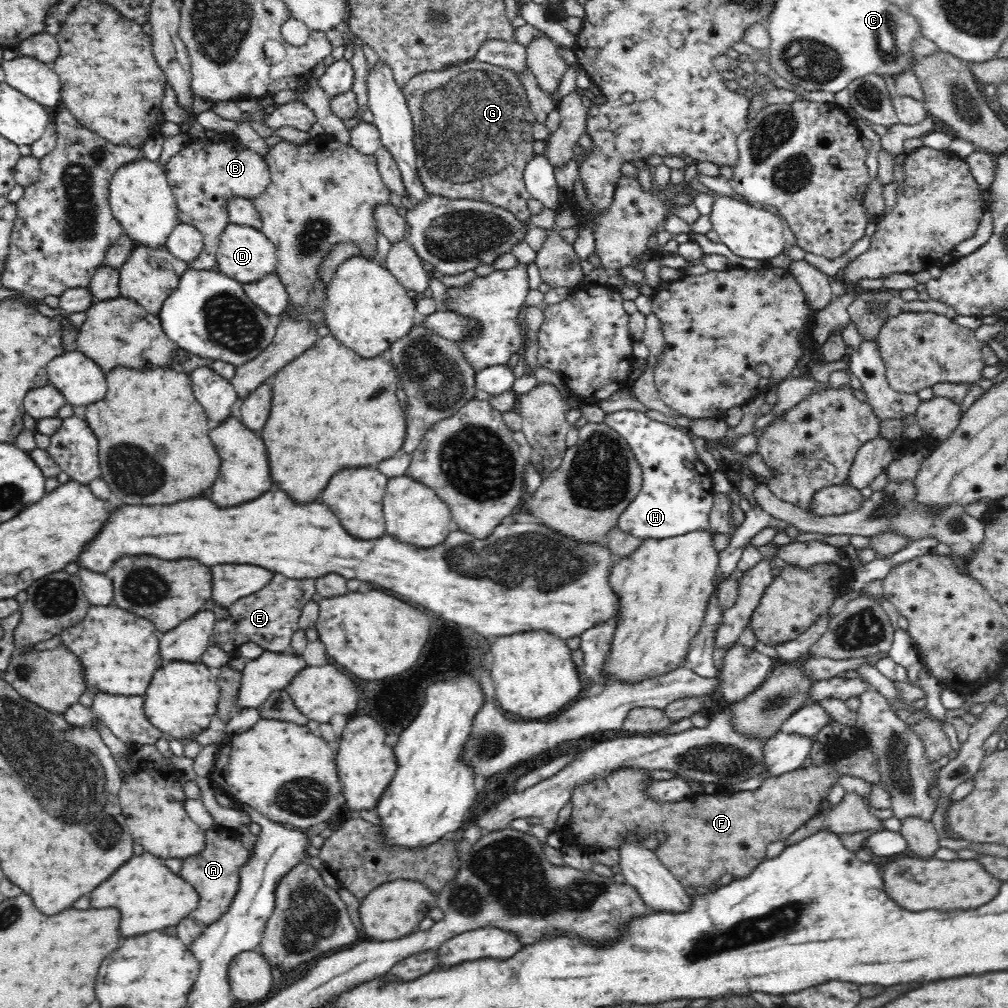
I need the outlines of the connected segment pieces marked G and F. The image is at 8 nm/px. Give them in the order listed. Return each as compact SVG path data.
M475 58L470 61L465 61L458 65L453 65L444 70L436 70L436 72L420 72L414 78L410 78L410 82L403 88L405 99L408 108L411 112L412 122L414 125L414 141L417 152L416 163L418 163L418 177L422 181L422 186L430 195L440 195L450 199L470 199L471 201L482 201L496 206L500 206L516 215L518 220L528 221L530 219L530 211L528 210L528 200L531 194L525 187L523 181L523 172L527 162L530 162L535 157L532 151L532 123L535 122L534 113L532 113L527 94L525 93L524 85L518 74L513 69L506 70L502 66L494 66L487 62L480 62Z
M832 748L825 763L818 766L811 764L778 777L768 777L762 780L761 786L755 790L735 793L723 790L712 795L695 794L678 802L649 798L647 784L650 771L644 768L618 768L604 778L594 778L592 782L584 782L572 790L571 822L564 830L560 830L560 833L563 842L575 844L588 854L607 849L620 850L632 834L637 834L637 837L642 839L657 832L665 833L666 840L655 850L664 867L675 875L684 887L713 889L724 880L741 879L756 870L756 866L762 864L769 844L788 839L808 818L818 814L822 800L829 796L830 790L834 788L834 784L838 784L838 778L843 775L832 767L831 762L835 759L835 749Z

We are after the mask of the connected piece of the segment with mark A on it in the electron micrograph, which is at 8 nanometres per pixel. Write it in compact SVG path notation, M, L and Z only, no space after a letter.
M209 829L205 832L205 848L195 857L184 860L180 877L190 884L200 900L198 906L189 914L196 922L202 925L214 924L223 914L228 912L232 900L240 889L240 868L248 863L251 854L242 845L241 834L235 829L222 830Z

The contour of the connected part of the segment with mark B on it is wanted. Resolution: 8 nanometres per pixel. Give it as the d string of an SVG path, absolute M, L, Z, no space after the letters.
M224 135L218 142L208 138L195 139L163 166L177 202L179 222L195 226L203 234L203 251L196 260L188 263L188 267L216 270L219 236L231 223L226 204L234 196L252 201L268 188L271 178L266 163L263 156L240 143L233 135Z

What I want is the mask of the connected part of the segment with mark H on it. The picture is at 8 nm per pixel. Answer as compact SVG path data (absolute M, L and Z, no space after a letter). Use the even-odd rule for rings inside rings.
M636 410L608 414L605 423L625 438L643 473L642 489L620 514L617 527L642 540L680 536L700 528L711 530L709 514L714 504L712 478L696 454L690 437L674 426L650 420L644 412Z

